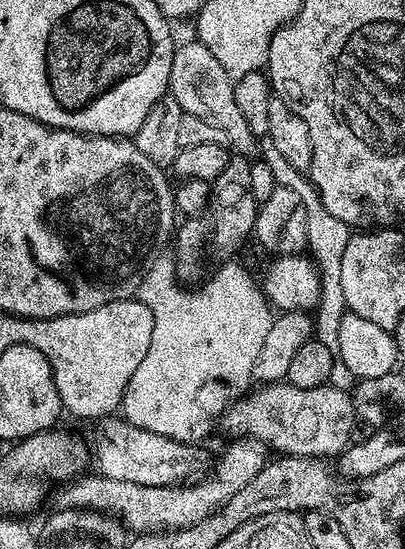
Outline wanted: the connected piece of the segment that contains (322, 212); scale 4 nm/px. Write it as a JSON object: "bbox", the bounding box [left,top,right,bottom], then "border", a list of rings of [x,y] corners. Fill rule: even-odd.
{"bbox":[262,148,356,391],"border":[[[271,148],[265,149],[265,153],[263,151],[262,159],[270,166],[271,173],[274,174],[276,178],[277,185],[295,188],[306,205],[307,251],[313,264],[316,265],[316,271],[319,274],[320,282],[319,302],[314,309],[314,338],[320,341],[322,346],[329,348],[329,353],[334,359],[333,369],[330,372],[329,384],[331,384],[333,388],[349,391],[355,387],[356,379],[352,372],[348,370],[340,356],[338,333],[342,318],[347,312],[341,284],[342,253],[346,250],[346,244],[349,242],[352,230],[348,224],[342,222],[340,218],[335,218],[334,214],[326,210],[325,204],[319,200],[316,188],[313,187],[307,179],[301,178],[297,169],[290,166],[290,162],[286,162],[284,158]]]}

